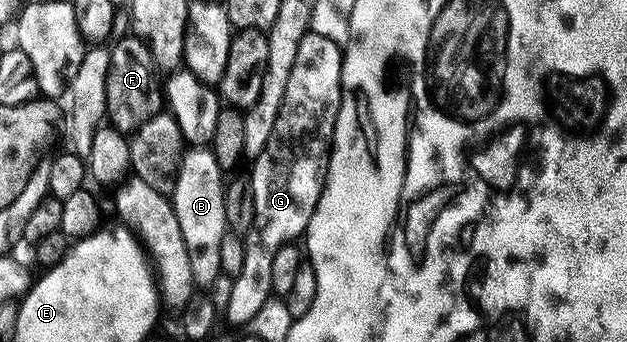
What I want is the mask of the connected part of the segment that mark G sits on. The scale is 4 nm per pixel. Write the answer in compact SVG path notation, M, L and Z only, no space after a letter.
M313 33L307 35L306 39L300 45L300 49L296 53L296 65L292 65L292 77L288 77L288 89L284 89L284 101L280 105L280 113L276 117L276 125L272 125L272 137L268 137L268 145L257 155L252 161L254 172L248 175L250 180L250 188L252 189L252 205L254 206L254 228L244 236L246 248L244 249L244 266L240 268L240 273L233 276L231 282L231 293L228 295L227 307L224 310L224 319L230 323L244 323L250 325L261 307L265 302L272 298L270 286L272 285L272 260L275 259L276 253L280 253L280 249L285 243L294 243L301 240L306 235L308 225L312 221L312 213L318 207L318 202L322 196L322 184L326 178L326 172L330 166L330 148L334 141L334 126L338 120L338 110L342 104L342 57L343 50L339 44L328 41L326 37L320 37Z

